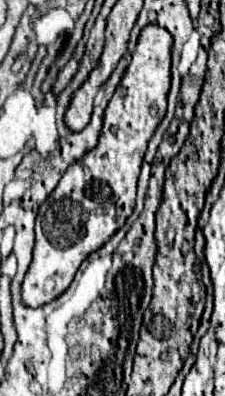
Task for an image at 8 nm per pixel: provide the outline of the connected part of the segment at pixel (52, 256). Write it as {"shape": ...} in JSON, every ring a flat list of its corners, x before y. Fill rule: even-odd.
{"shape":[[148,24,146,28,142,28,142,32,138,36,138,44,132,54,132,60,120,80,118,90,114,92,112,100,106,106,98,144,90,152,86,152,86,156,82,156,80,160,70,164,70,168,64,172,64,176,60,178,54,192,46,198,46,202,38,210,34,258,24,276,22,290,20,290,22,306,38,308,38,306,44,306,46,302,52,302,54,298,58,298,70,286,82,260,90,252,96,252,118,228,124,226,126,218,132,214,134,200,136,200,136,180,140,174,140,164,142,164,144,152,146,152,148,140,166,114,166,96,170,90,170,54,172,54,172,36,170,36,170,32,166,32,166,28,160,28,154,24],[68,198,74,202,80,202,82,206,68,206]]}

